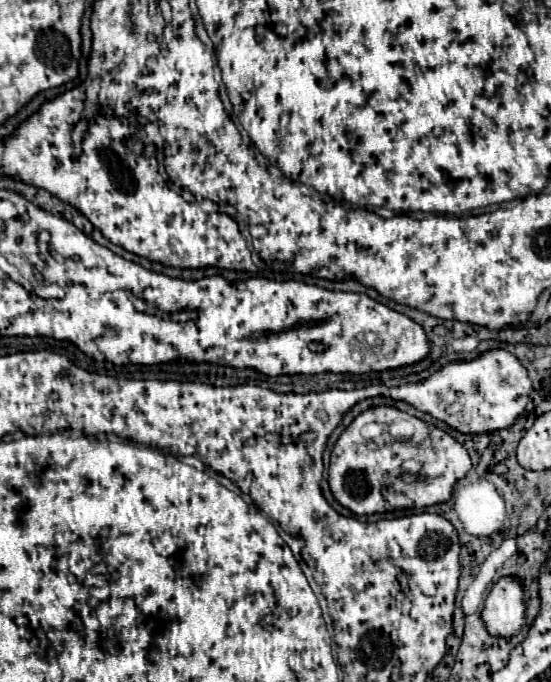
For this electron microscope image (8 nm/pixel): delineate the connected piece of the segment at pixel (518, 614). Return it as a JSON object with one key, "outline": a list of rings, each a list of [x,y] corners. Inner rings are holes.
{"outline":[[[520,577],[498,579],[484,603],[480,619],[486,631],[494,637],[512,637],[526,623],[524,585]]]}

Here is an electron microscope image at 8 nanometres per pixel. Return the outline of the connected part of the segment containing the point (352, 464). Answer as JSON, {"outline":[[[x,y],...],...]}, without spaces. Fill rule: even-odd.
{"outline":[[[380,405],[362,411],[336,441],[328,469],[328,485],[340,505],[356,515],[372,515],[384,513],[384,487],[408,495],[416,507],[446,503],[452,497],[454,485],[470,469],[472,461],[468,451],[452,435],[406,411],[390,405]],[[406,459],[422,461],[422,473],[428,475],[430,481],[420,485],[408,485],[400,481],[400,461]]]}

